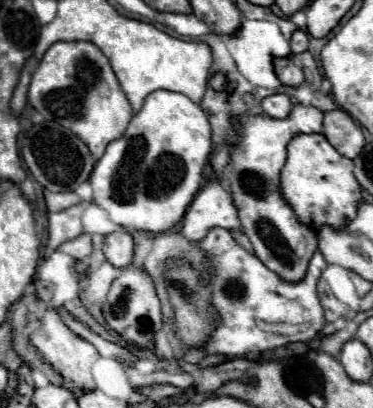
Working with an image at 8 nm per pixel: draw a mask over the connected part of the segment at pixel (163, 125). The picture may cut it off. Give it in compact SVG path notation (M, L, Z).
M153 91L153 93L145 99L141 111L133 115L133 119L131 119L131 123L129 123L125 135L123 135L121 139L117 139L117 141L109 143L105 155L103 155L103 157L97 161L97 165L93 167L93 173L91 173L91 177L89 177L89 183L91 183L91 187L93 187L93 203L97 203L101 209L105 209L105 211L109 213L109 219L111 219L113 223L125 227L125 229L137 229L137 231L149 231L149 233L167 233L167 231L171 231L171 229L175 229L175 227L179 225L179 221L183 219L187 207L191 205L191 201L193 201L193 197L195 197L195 193L199 191L201 181L203 181L203 169L205 169L205 165L207 165L207 161L209 161L209 153L211 153L211 125L209 125L207 117L205 117L203 109L201 109L197 103L193 103L189 97L181 95L181 93L173 93L173 91Z

